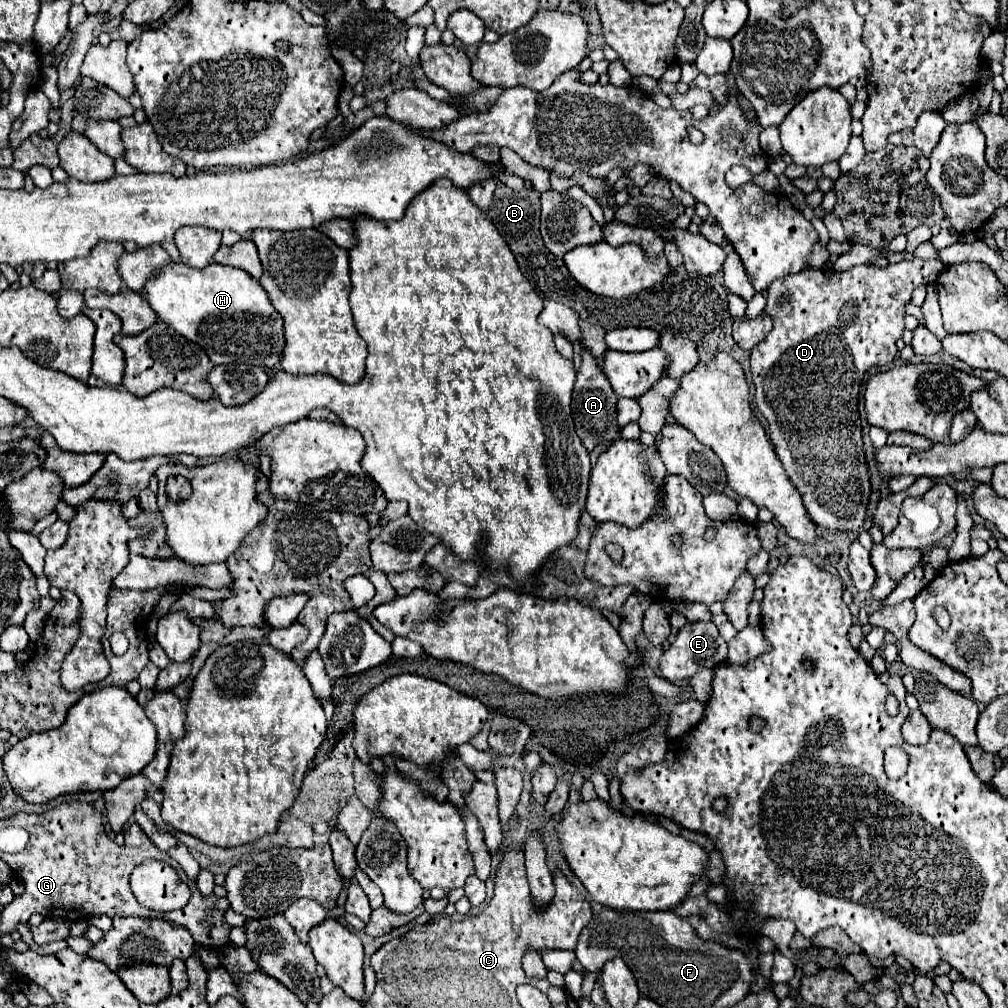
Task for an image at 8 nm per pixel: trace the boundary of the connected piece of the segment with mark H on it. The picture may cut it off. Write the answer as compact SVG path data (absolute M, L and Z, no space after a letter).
M169 262L145 282L147 302L159 320L169 324L187 340L203 346L211 362L245 362L275 368L281 360L285 336L283 320L271 306L267 292L247 272L211 262L203 270L191 270L183 262Z

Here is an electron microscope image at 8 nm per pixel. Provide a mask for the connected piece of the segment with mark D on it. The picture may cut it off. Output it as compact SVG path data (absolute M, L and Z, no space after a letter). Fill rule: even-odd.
M915 258L913 262L903 260L887 268L853 266L841 274L837 270L805 270L779 278L767 288L765 312L773 320L773 330L751 352L755 404L769 422L769 438L775 454L803 496L805 508L817 526L831 532L853 532L861 530L867 520L871 480L863 452L859 388L869 368L887 366L895 360L895 342L903 334L905 304L911 300L911 292L921 282L935 280L943 268L939 260ZM783 294L791 300L781 304L779 296Z

